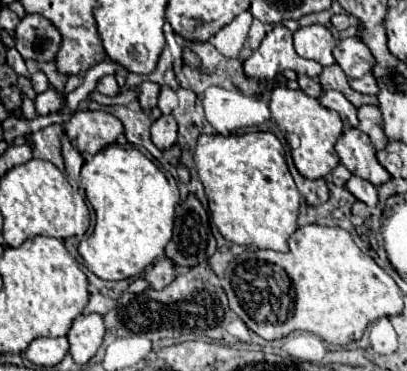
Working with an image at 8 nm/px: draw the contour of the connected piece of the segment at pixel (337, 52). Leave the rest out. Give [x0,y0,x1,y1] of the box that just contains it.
[333,37,373,79]

